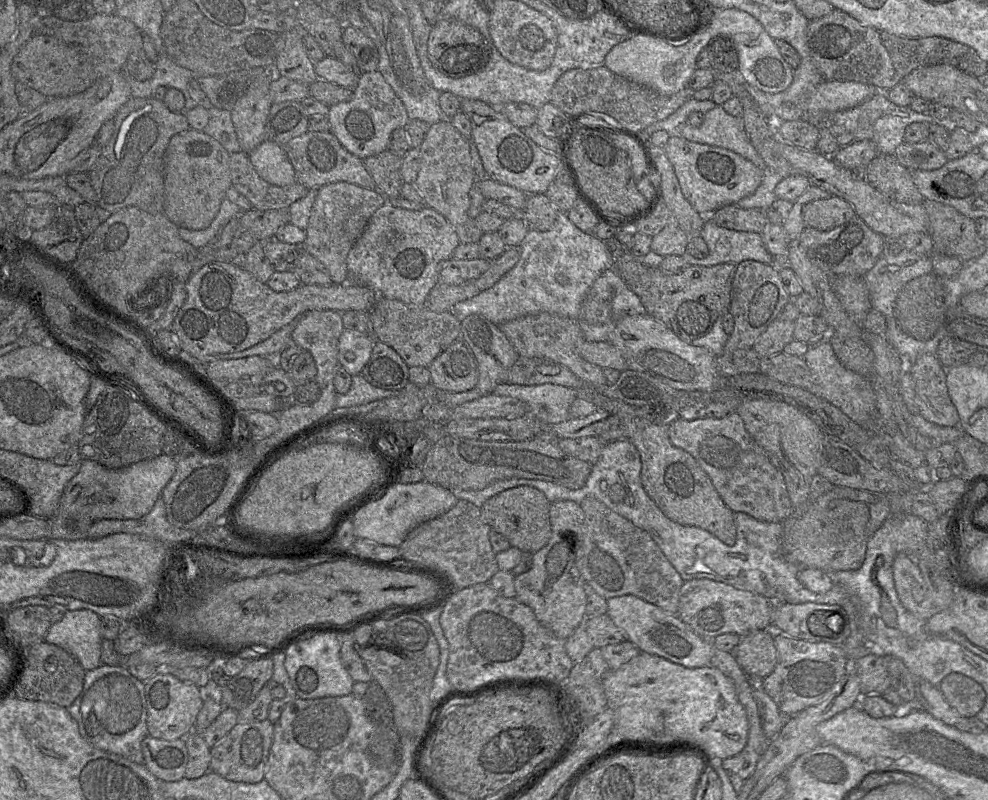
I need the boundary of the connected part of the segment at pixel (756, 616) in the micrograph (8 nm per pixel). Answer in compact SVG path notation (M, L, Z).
M706 578L684 581L680 589L677 616L706 640L734 633L742 637L751 632L772 629L772 613L776 603L750 591Z

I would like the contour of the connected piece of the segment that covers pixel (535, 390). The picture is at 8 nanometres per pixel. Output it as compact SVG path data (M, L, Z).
M503 382L492 393L523 401L528 407L525 415L541 421L545 428L569 419L570 405L577 398L576 389L551 383L519 385Z

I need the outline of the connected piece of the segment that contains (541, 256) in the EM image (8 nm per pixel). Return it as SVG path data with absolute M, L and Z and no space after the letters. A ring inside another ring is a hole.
M559 212L553 227L548 231L537 231L529 227L518 245L519 260L492 287L476 296L456 303L450 312L461 322L472 314L482 315L496 325L527 315L550 312L580 320L583 301L596 280L605 270L613 269L613 257L606 243L592 233L578 229L567 217L566 212Z

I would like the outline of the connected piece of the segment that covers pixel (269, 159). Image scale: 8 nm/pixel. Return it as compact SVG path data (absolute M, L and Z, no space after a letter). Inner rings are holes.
M268 139L248 154L259 176L276 186L288 186L297 181L294 168L283 145Z

